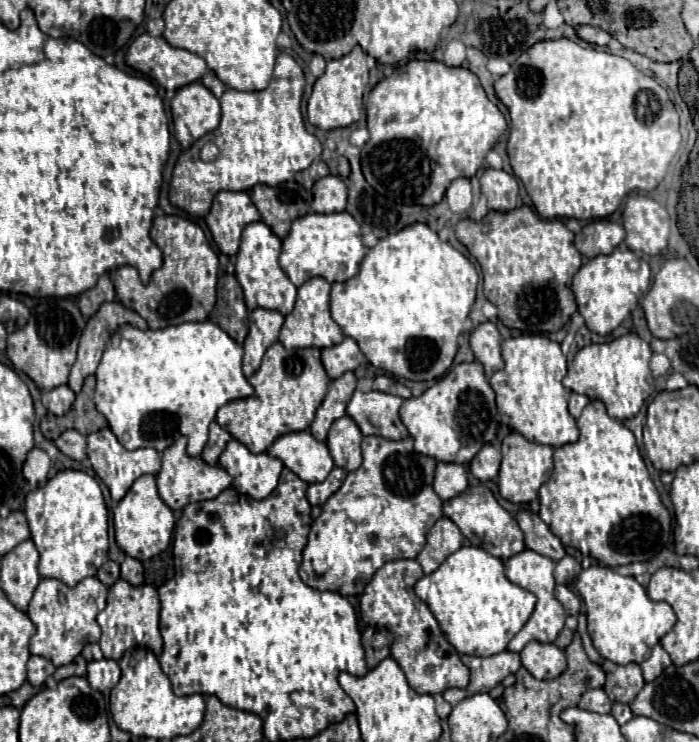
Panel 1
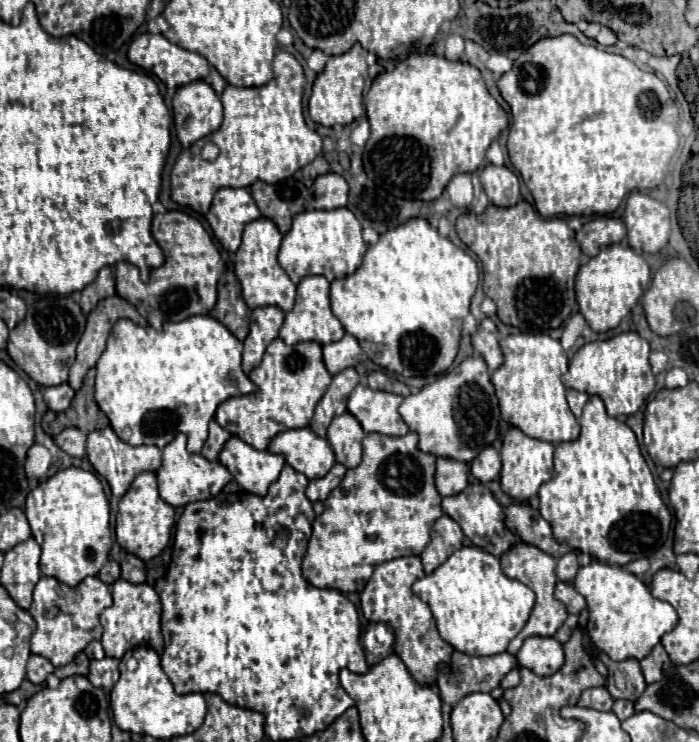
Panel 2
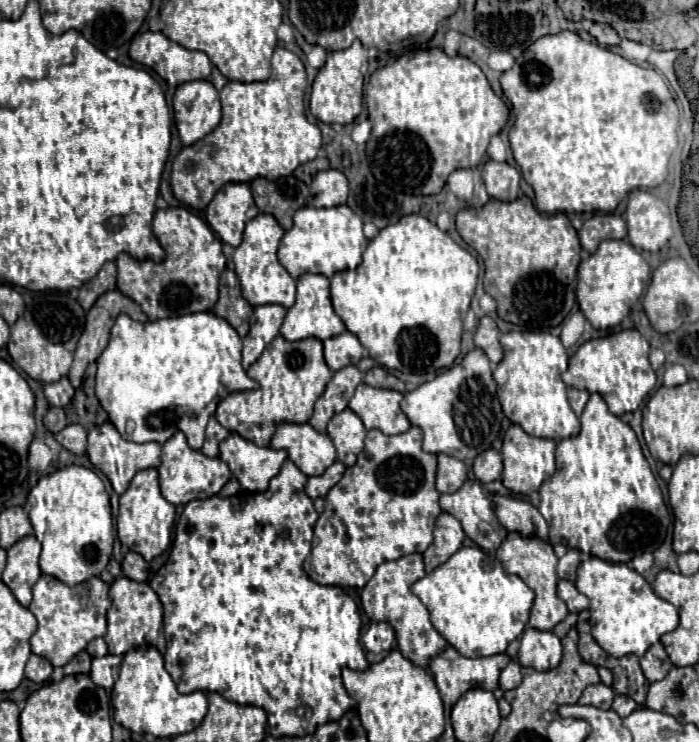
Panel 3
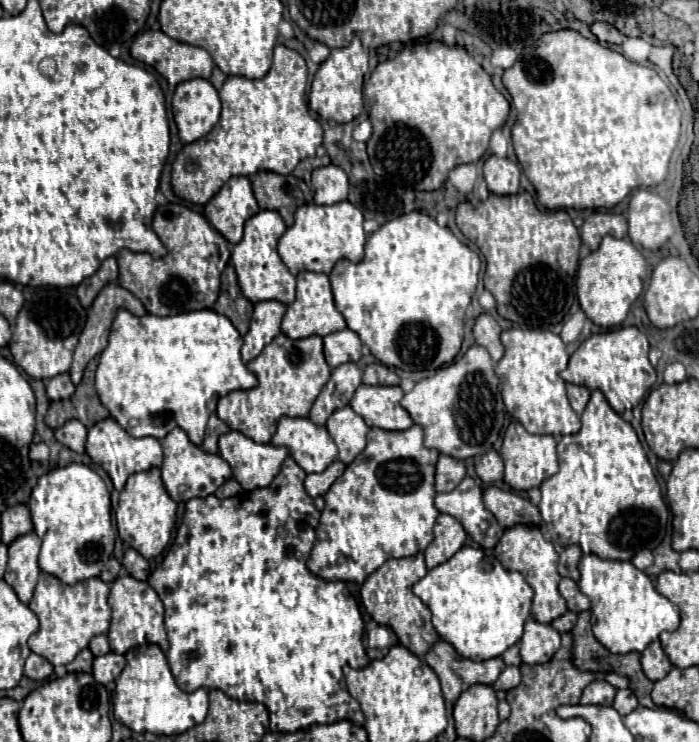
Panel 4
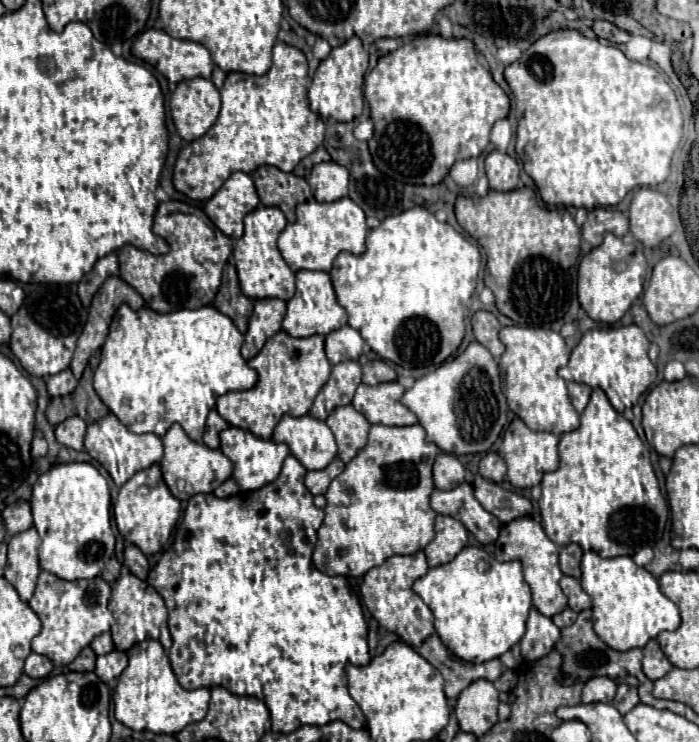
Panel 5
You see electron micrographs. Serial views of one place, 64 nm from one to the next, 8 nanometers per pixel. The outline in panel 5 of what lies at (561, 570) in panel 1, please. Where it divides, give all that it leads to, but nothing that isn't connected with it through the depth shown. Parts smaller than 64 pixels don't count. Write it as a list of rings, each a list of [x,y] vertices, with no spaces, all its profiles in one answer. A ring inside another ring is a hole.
[[[568,544],[560,548],[560,568],[566,576],[580,578],[580,558],[582,558],[582,548],[578,544]]]

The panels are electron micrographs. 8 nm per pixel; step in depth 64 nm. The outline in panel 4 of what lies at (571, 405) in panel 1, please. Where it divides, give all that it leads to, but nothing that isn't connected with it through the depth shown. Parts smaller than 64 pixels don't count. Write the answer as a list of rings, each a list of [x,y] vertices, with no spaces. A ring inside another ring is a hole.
[[[568,384],[568,400],[572,404],[572,408],[582,414],[582,410],[586,408],[588,400],[590,400],[590,390],[586,386],[576,386],[576,384]]]

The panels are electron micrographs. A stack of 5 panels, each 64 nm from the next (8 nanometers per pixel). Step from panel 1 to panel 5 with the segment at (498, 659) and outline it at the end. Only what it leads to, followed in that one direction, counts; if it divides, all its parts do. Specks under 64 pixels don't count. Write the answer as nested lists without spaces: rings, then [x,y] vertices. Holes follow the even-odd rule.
[[[430,634],[422,646],[418,648],[420,656],[424,656],[434,668],[440,670],[440,674],[446,680],[446,696],[448,698],[456,698],[468,684],[472,684],[478,678],[486,678],[490,682],[494,682],[496,678],[502,676],[502,672],[506,670],[504,664],[500,664],[500,660],[488,660],[484,664],[468,664],[458,660],[438,638],[438,634]]]

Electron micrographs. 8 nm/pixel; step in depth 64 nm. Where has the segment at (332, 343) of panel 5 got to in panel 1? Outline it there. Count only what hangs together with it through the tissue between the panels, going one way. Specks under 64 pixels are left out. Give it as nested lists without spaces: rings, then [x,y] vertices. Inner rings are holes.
[[[344,338],[340,344],[324,348],[322,350],[322,364],[332,380],[336,376],[342,376],[348,370],[356,370],[360,364],[364,364],[364,354],[360,352],[354,338]]]

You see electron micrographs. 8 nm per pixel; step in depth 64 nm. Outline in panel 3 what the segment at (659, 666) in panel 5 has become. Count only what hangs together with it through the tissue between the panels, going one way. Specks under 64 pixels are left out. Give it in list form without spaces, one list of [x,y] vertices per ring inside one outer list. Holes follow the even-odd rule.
[[[656,642],[640,658],[640,666],[642,666],[648,682],[658,682],[668,674],[668,670],[672,668],[672,662],[670,662],[664,646],[660,642]]]

